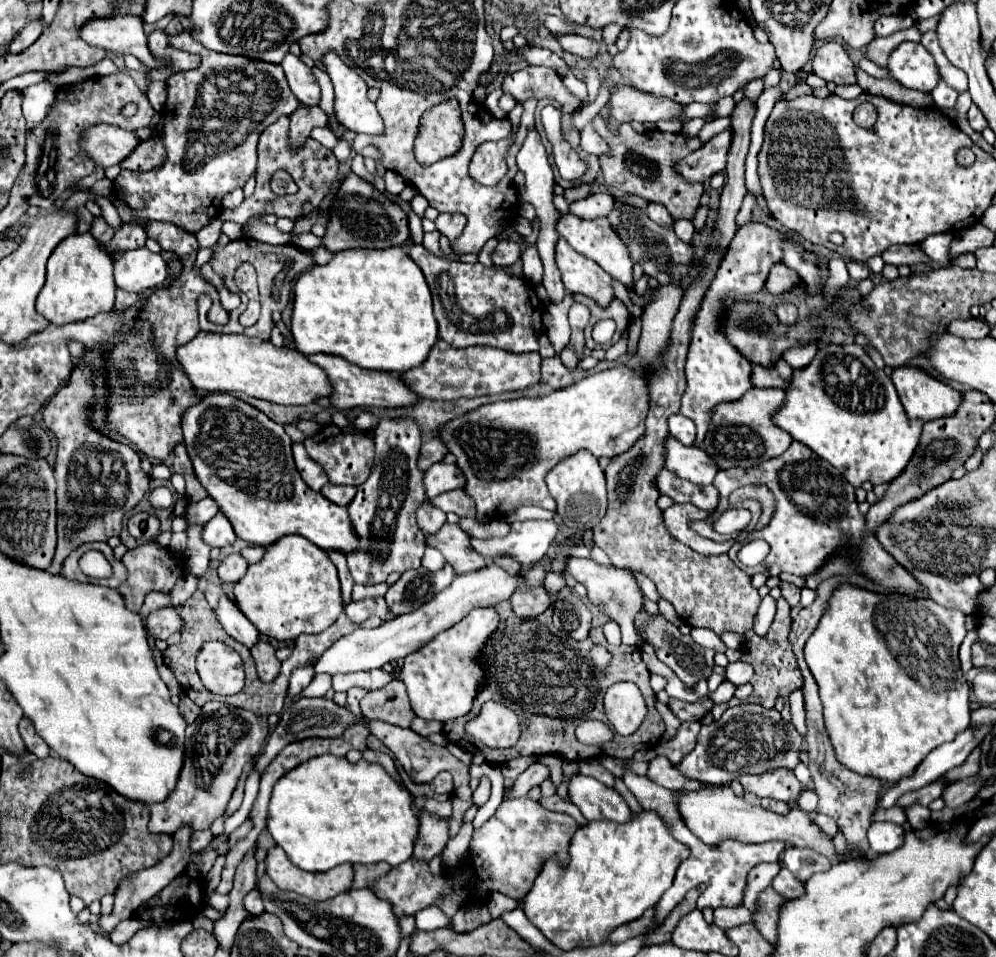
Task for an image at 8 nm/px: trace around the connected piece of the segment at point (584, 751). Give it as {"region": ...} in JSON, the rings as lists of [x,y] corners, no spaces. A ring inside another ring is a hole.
{"region":[[[508,601],[500,603],[496,609],[502,617],[502,623],[498,627],[498,633],[494,633],[484,647],[482,665],[488,675],[488,683],[482,687],[478,695],[480,695],[480,703],[486,703],[492,699],[514,707],[514,711],[518,711],[518,717],[524,723],[524,731],[514,747],[502,749],[502,751],[500,749],[488,751],[488,757],[492,757],[488,759],[490,763],[500,765],[520,755],[558,755],[566,761],[586,761],[586,759],[600,757],[604,751],[600,747],[584,747],[576,739],[574,731],[586,719],[598,719],[608,725],[608,719],[604,715],[602,695],[616,681],[632,681],[640,687],[640,691],[644,693],[644,701],[648,705],[648,715],[634,735],[630,737],[614,735],[612,743],[606,743],[606,755],[612,755],[618,759],[630,759],[638,749],[644,749],[648,745],[654,747],[660,741],[664,733],[664,721],[656,711],[656,695],[648,683],[650,673],[642,661],[638,647],[608,645],[608,641],[604,639],[602,627],[592,629],[584,641],[560,639],[552,633],[552,609],[544,611],[534,619],[516,617]],[[592,645],[604,645],[612,653],[612,661],[608,669],[594,667],[590,659]]]}

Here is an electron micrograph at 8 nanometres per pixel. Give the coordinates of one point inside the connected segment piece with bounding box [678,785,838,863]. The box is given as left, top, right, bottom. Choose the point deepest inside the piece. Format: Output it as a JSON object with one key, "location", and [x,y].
{"location":[714,814]}

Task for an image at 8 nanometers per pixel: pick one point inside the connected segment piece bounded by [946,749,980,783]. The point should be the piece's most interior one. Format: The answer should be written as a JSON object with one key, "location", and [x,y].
{"location":[970,767]}

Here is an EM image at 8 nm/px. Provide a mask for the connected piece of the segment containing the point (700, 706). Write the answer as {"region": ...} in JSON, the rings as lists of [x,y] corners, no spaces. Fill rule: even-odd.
{"region":[[[670,699],[670,709],[672,713],[680,719],[680,721],[700,721],[704,717],[706,711],[712,709],[714,701],[712,699],[700,699],[696,703],[684,703],[684,701],[678,701],[678,699]]]}

